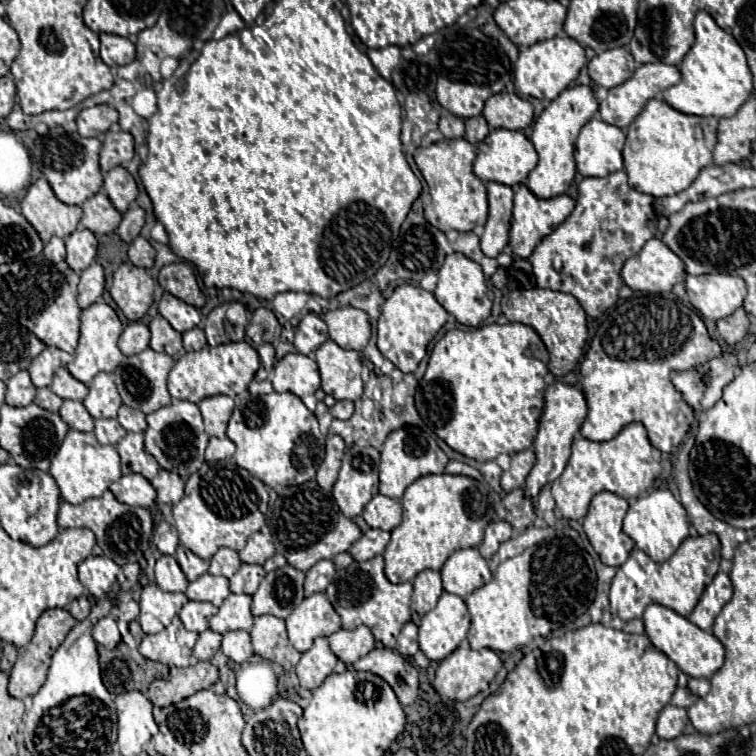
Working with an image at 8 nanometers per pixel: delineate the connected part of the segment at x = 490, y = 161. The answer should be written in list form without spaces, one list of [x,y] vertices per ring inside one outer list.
[[[491,129],[489,135],[477,145],[477,159],[473,163],[473,173],[483,181],[497,181],[503,185],[517,185],[527,179],[529,171],[537,165],[537,153],[533,143],[521,131]]]

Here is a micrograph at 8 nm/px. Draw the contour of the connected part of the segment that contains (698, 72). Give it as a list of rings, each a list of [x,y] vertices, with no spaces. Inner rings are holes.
[[[699,11],[695,17],[695,43],[683,57],[679,71],[681,81],[663,91],[663,101],[687,115],[717,117],[717,119],[733,117],[753,91],[751,71],[747,67],[743,49],[705,11]]]

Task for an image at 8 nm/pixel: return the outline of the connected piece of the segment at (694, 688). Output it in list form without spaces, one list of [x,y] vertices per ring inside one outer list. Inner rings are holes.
[[[689,679],[689,691],[693,693],[693,695],[697,695],[697,697],[703,697],[703,695],[707,695],[709,693],[709,679]]]

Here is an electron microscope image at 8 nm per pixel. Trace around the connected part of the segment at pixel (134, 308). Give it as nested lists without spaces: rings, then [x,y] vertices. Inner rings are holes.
[[[123,263],[113,275],[109,293],[129,321],[139,321],[153,303],[153,279],[145,269]]]

